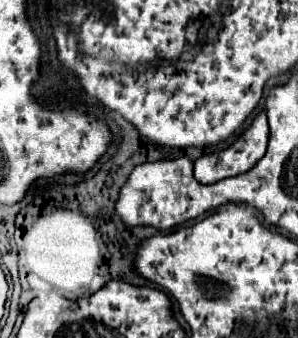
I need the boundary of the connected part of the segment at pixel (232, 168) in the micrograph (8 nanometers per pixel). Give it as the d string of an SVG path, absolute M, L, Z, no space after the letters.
M259 114L249 130L227 150L205 154L195 160L195 178L201 184L215 184L223 178L251 170L267 152L269 124L267 116Z

